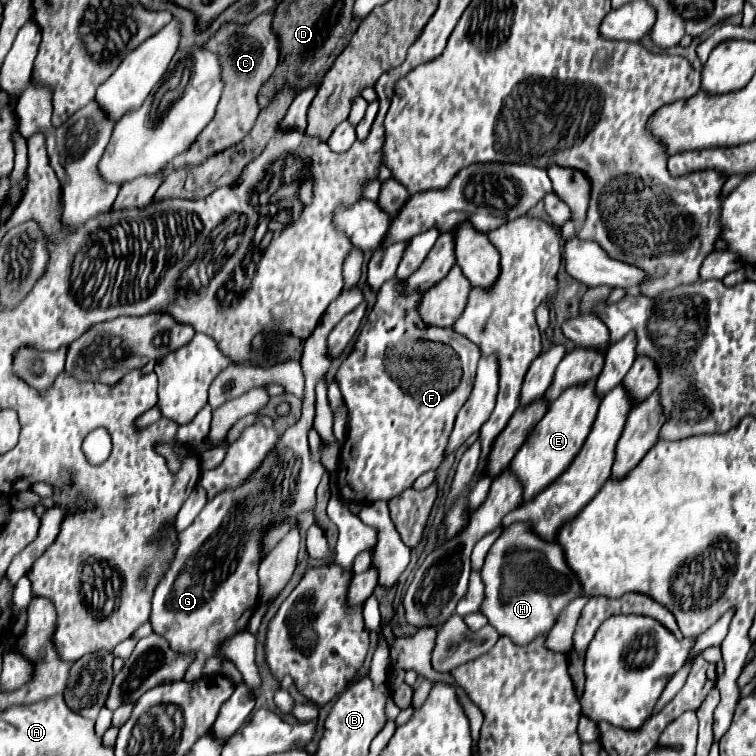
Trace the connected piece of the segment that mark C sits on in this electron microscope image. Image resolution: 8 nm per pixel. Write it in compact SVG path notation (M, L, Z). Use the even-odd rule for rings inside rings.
M264 12L248 24L226 22L202 44L206 50L218 54L224 90L216 108L216 116L200 132L200 136L196 138L196 144L192 144L192 148L184 156L178 156L172 162L174 170L200 166L212 154L222 152L224 148L230 148L232 144L238 144L252 130L260 114L260 108L256 104L256 94L262 88L262 84L268 80L268 76L272 76L280 56L280 48L278 48L280 40L276 38L276 32L272 30L272 22L274 22L274 12Z

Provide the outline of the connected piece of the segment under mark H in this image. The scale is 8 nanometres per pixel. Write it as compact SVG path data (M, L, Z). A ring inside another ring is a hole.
M512 524L512 528L508 528L508 532L504 532L504 536L492 544L482 568L482 582L486 584L482 614L498 630L500 636L508 636L514 644L530 644L536 636L548 634L560 612L574 598L582 596L582 584L568 566L560 544L544 544L544 540L536 540L536 536L528 536L528 528L524 528L524 524Z

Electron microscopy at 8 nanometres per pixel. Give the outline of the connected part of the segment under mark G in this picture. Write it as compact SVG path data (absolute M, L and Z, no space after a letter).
M302 414L302 418L288 428L282 438L280 444L276 446L276 452L272 452L272 456L260 466L260 472L256 472L256 476L252 476L252 480L248 480L248 484L244 488L240 488L240 492L224 492L220 496L216 496L214 500L210 500L202 512L196 516L196 520L182 532L176 532L176 552L172 562L168 564L166 572L162 574L154 596L152 596L152 614L150 614L150 622L156 634L164 636L170 644L170 648L178 654L192 654L192 662L184 674L186 682L198 680L204 674L204 664L208 658L216 656L222 660L220 672L232 680L234 684L238 684L242 680L238 668L234 662L230 662L224 654L222 654L222 644L228 642L234 634L248 630L250 624L250 616L254 614L256 606L258 606L258 564L256 560L260 560L260 552L256 552L256 540L260 540L260 536L256 536L256 532L260 532L260 528L272 522L278 522L280 516L298 516L302 510L310 510L316 504L316 486L320 484L322 476L328 472L320 460L312 458L310 446L308 446L308 428L312 426L312 414Z

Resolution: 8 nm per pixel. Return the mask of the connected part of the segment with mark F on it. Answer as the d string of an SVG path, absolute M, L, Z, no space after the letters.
M388 280L388 284L378 292L376 304L368 314L352 352L346 356L334 378L350 414L348 438L340 448L336 468L338 488L348 504L390 500L410 488L420 474L436 470L444 460L444 448L454 426L454 418L472 394L472 378L476 376L480 350L454 330L430 328L428 332L428 326L424 328L416 312L420 296L422 294L402 296L398 280Z

